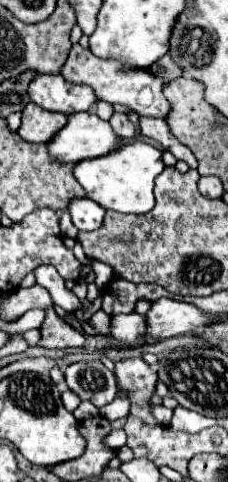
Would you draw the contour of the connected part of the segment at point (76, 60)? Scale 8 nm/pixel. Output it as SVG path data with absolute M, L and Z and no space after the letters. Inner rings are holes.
M72 45L70 57L66 65L62 67L62 77L72 83L88 85L94 89L94 93L112 105L122 105L128 107L130 111L138 113L140 117L166 117L170 113L170 103L164 97L164 81L158 75L152 75L146 69L130 69L120 65L118 61L106 61L100 57L94 57L90 49L82 49L80 45Z

